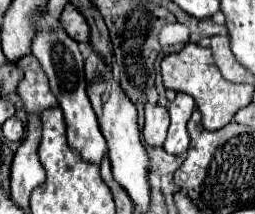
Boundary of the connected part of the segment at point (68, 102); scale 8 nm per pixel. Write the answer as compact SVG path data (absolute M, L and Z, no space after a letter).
M53 29L53 31L41 31L31 41L31 53L39 59L45 75L49 77L49 85L53 95L59 99L59 107L65 115L67 123L67 141L73 149L81 153L85 161L101 163L103 155L107 153L107 143L99 131L95 111L91 109L91 103L85 93L85 73L83 73L83 55L79 51L77 41L73 41L65 29Z

